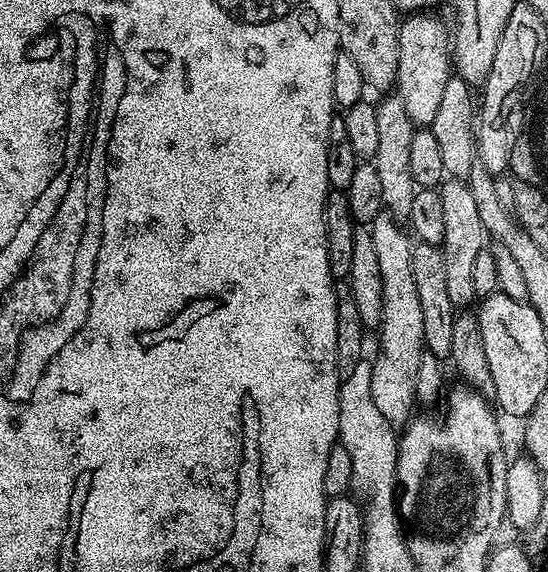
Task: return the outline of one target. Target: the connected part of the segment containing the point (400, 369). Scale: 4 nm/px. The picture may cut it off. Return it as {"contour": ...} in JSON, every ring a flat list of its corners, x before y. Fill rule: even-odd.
{"contour":[[388,213,376,215,368,229,382,279,381,352,372,360,371,397,375,397,375,406,388,423,394,429,401,429,414,414,413,407,417,403,415,377,419,374,419,357,425,352,423,305,419,305,419,289,415,289,415,273,411,269,413,243,406,228]]}

